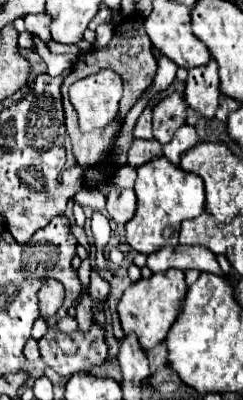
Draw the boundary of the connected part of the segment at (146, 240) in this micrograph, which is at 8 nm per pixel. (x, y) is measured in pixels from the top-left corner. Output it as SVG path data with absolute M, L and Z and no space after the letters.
M164 156L138 168L134 190L138 196L138 210L126 224L126 242L146 256L154 254L154 250L160 250L162 246L176 246L182 220L196 218L206 208L202 178L176 168Z

